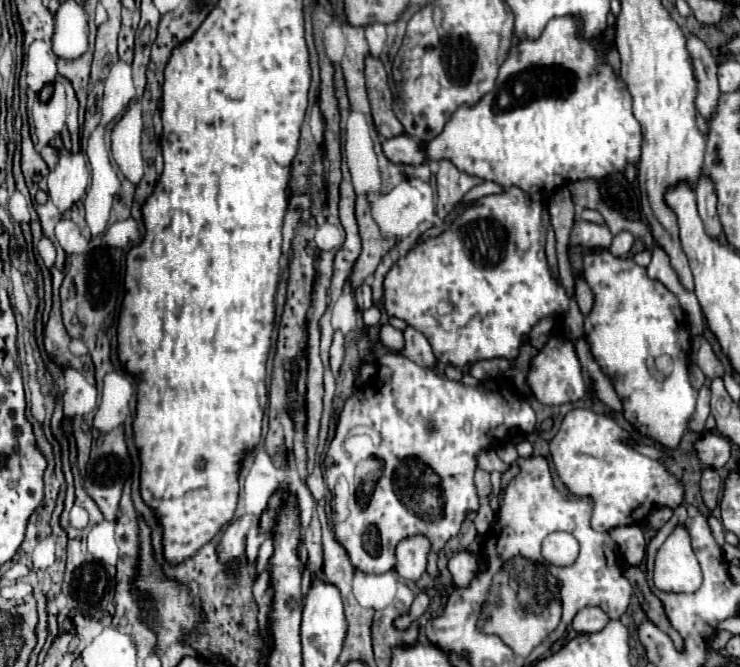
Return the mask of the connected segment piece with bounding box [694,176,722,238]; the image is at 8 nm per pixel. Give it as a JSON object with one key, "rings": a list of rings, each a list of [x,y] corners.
{"rings":[[[702,176],[694,192],[696,192],[696,202],[698,202],[698,212],[700,212],[700,218],[704,222],[708,236],[720,238],[722,226],[720,226],[718,212],[716,212],[716,194],[714,194],[712,182],[706,176]]]}

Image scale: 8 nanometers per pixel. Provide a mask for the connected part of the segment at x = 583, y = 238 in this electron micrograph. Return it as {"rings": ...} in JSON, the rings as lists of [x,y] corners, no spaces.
{"rings":[[[574,222],[570,232],[570,246],[584,246],[588,252],[594,248],[610,248],[612,234],[606,224],[594,222]]]}

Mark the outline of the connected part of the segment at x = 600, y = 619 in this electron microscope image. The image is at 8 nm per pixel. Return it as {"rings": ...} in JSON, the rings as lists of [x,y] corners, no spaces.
{"rings":[[[582,608],[574,620],[572,620],[572,628],[580,634],[588,634],[588,632],[600,632],[606,624],[608,624],[608,616],[600,610],[600,608]]]}

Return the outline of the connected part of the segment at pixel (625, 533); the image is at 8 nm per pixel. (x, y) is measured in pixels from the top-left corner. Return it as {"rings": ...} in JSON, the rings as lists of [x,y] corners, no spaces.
{"rings":[[[624,526],[624,528],[612,528],[608,532],[612,536],[612,540],[616,540],[624,560],[632,566],[638,566],[644,558],[644,550],[646,550],[646,540],[642,534],[640,526]]]}

